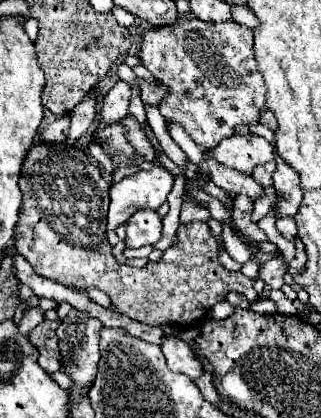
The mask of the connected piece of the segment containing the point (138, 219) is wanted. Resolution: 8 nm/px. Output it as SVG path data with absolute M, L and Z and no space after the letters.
M138 211L126 225L126 247L156 245L162 237L162 219L156 211Z

